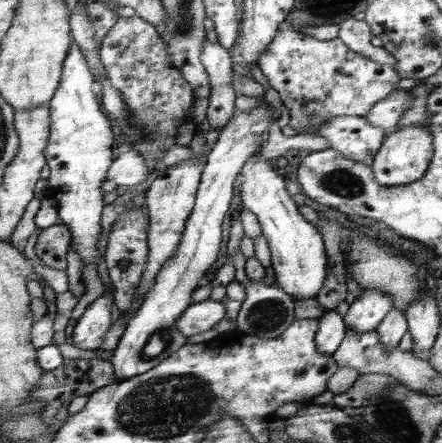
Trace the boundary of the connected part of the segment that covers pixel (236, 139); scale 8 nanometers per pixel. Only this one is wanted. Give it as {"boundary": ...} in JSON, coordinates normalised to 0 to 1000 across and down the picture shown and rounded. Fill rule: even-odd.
{"boundary":[[[602,228],[595,237],[600,239],[586,239],[572,251],[541,251],[541,257],[498,296],[486,330],[466,350],[452,433],[439,454],[437,481],[423,494],[400,573],[355,621],[346,652],[324,673],[310,709],[287,727],[283,752],[249,810],[267,860],[283,860],[346,835],[425,774],[425,761],[403,740],[403,720],[434,686],[432,666],[455,643],[455,625],[495,585],[507,528],[505,499],[532,436],[527,413],[566,354],[600,323],[613,282],[636,264],[631,246],[618,257],[618,246]]]}

